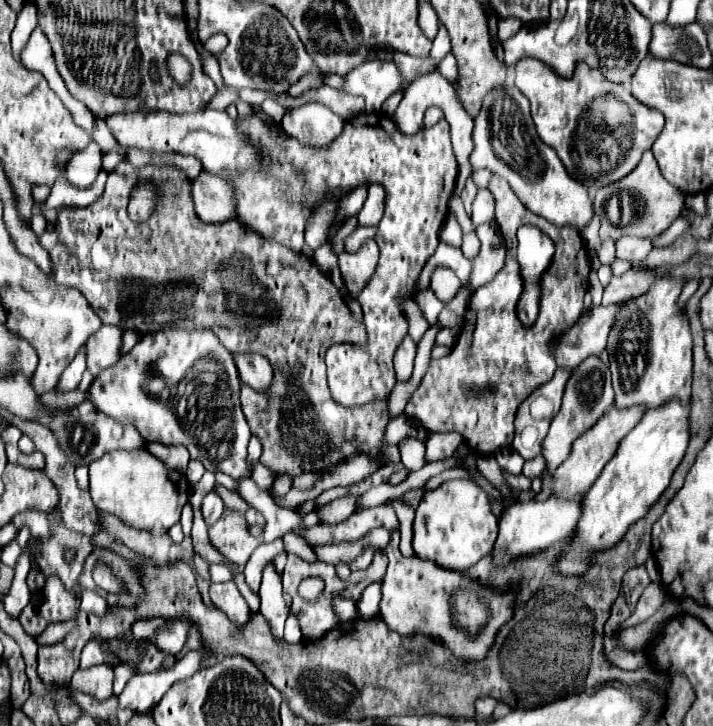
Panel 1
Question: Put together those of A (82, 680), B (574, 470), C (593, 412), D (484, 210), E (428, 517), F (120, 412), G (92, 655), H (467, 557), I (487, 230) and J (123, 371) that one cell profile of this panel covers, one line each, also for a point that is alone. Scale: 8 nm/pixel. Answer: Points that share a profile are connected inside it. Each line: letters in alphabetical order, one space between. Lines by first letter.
A
B
C
D
E H
F J
G
I

